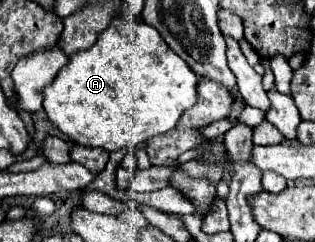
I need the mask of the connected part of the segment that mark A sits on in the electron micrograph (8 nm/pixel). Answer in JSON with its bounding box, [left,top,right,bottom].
[44,18,196,152]

